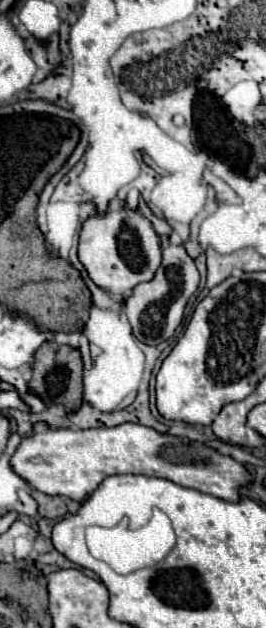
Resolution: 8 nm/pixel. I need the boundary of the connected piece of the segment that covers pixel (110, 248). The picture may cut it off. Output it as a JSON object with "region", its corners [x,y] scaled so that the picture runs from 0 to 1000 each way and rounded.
{"region":[[[406,331],[391,341],[346,341],[308,363],[293,411],[323,427],[338,446],[406,465],[436,478],[466,478],[519,452],[564,449],[602,424],[602,382],[571,366],[571,357],[526,341],[481,331]]]}

